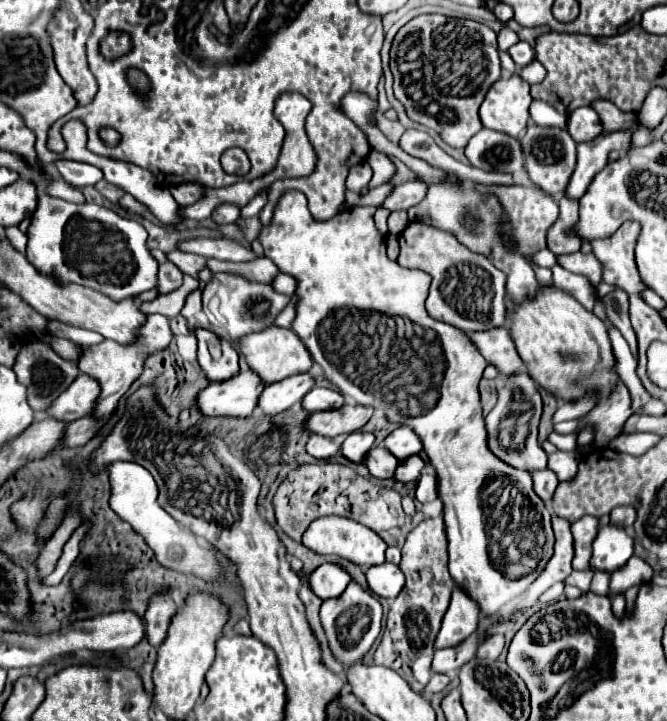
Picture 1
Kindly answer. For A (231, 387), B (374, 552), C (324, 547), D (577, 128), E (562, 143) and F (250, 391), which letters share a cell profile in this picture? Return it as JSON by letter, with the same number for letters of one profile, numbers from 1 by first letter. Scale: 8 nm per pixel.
{"A":1,"B":2,"C":2,"D":3,"E":4,"F":1}

